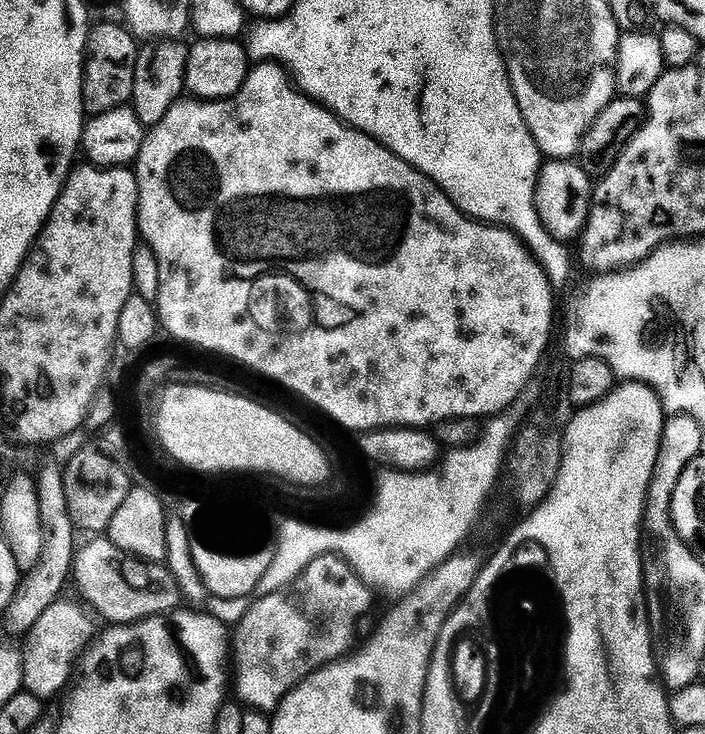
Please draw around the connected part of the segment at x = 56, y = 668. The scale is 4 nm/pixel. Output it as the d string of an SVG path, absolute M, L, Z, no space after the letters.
M66 600L52 603L43 612L42 617L27 631L28 638L22 647L20 680L24 682L22 686L25 691L40 699L50 700L69 685L76 664L76 650L81 651L82 642L90 636L89 622L87 614L80 607Z

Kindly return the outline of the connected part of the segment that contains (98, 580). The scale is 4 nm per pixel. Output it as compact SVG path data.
M98 536L91 540L94 541L77 553L72 576L87 600L108 620L107 623L132 624L146 617L175 611L181 605L182 597L175 589L170 588L168 592L152 592L132 586L118 568L120 548L106 536Z

